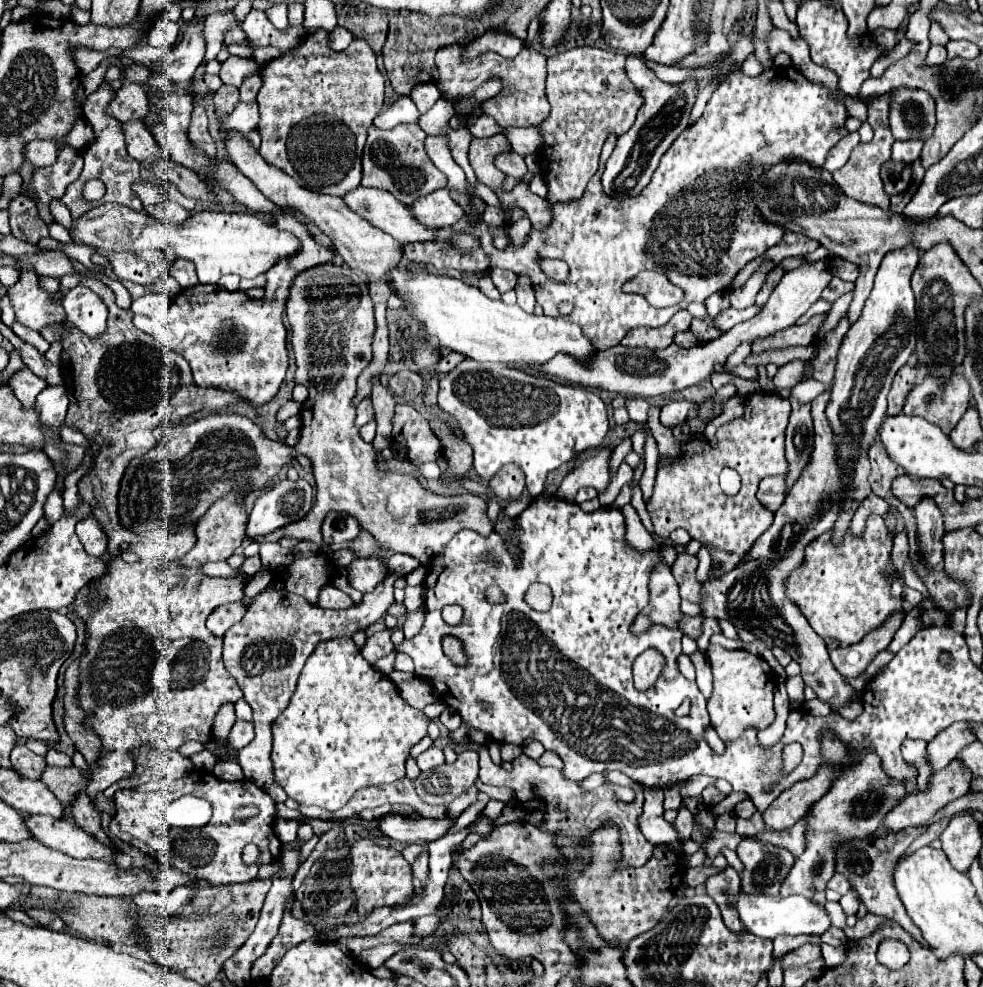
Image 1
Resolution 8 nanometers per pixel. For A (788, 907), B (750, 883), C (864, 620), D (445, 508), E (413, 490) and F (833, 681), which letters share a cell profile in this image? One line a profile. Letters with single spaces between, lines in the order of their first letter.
A
B
C
D E
F

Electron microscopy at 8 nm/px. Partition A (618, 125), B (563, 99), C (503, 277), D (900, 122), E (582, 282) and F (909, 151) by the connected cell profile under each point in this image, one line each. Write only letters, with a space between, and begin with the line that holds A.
A B
C
D
E
F

